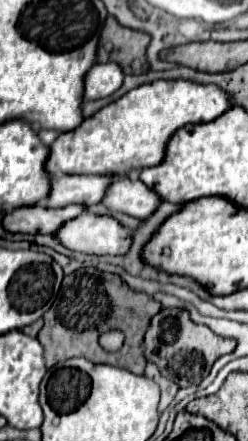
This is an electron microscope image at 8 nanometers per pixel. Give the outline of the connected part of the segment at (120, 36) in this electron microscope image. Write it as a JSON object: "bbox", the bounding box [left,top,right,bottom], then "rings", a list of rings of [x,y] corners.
{"bbox":[102,16,150,74],"rings":[[[114,16],[106,18],[106,26],[102,30],[104,42],[116,42],[112,50],[112,60],[122,66],[126,74],[142,74],[150,70],[146,60],[146,50],[150,44],[150,34],[120,26]]]}

